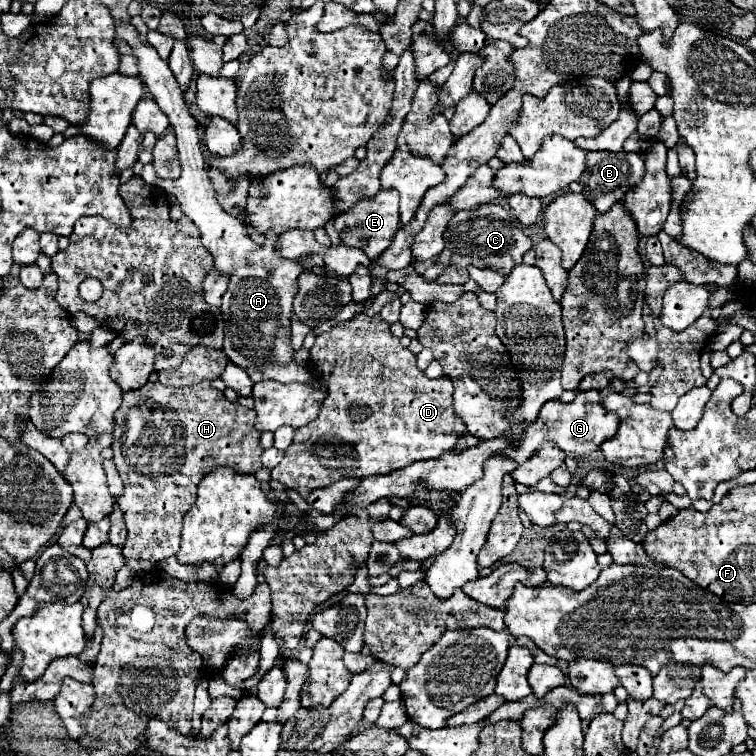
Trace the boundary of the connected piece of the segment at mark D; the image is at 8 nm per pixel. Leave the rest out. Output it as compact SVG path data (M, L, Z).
M357 314L353 320L317 334L315 346L311 348L311 364L317 368L317 376L327 382L329 394L323 402L323 410L313 422L295 430L293 444L285 450L285 458L271 470L273 480L283 482L305 500L313 490L325 488L341 478L391 474L417 460L439 458L443 452L453 450L459 434L465 432L461 418L453 414L451 380L445 376L437 380L425 378L425 374L415 368L415 356L399 344L399 338L391 334L389 324L383 322L381 316L369 318Z

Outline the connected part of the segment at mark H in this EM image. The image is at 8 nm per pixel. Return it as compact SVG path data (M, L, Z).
M147 382L131 394L123 394L123 404L115 414L113 430L113 462L121 474L125 492L117 498L127 524L127 540L123 544L125 562L149 560L159 562L179 552L183 516L197 498L199 482L215 468L227 466L239 472L257 472L261 468L263 448L259 444L261 432L255 428L255 410L241 406L239 402L225 400L223 392L213 386L187 386L167 388L161 382Z

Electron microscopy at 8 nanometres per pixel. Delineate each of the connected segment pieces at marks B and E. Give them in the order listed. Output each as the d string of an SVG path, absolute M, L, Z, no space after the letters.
M589 152L587 168L579 178L579 184L583 186L581 194L597 208L597 212L605 212L623 198L631 184L641 182L643 170L645 170L643 158L637 152Z
M381 190L375 198L359 202L355 210L349 210L347 214L341 214L339 218L333 220L335 220L335 230L339 232L339 238L343 242L361 248L371 260L375 260L383 250L387 250L391 238L395 236L395 230L399 230L399 196L395 194L395 190Z

